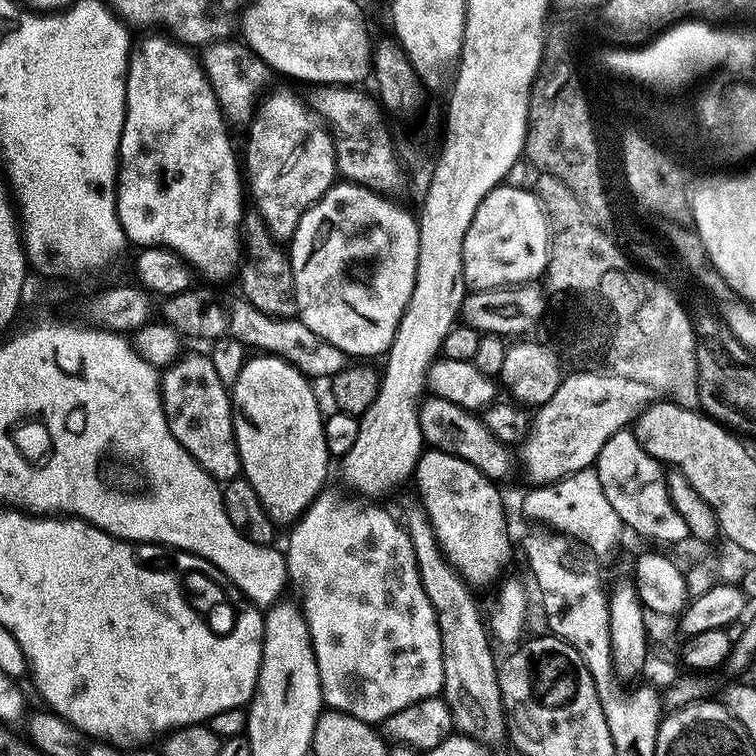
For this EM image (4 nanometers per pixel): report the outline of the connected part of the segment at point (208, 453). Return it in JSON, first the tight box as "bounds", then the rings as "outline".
{"bounds":[160,355,241,482],"outline":[[[181,355],[163,369],[160,377],[160,397],[164,403],[170,434],[217,482],[235,480],[241,475],[240,455],[232,425],[232,397],[218,378],[211,355]]]}

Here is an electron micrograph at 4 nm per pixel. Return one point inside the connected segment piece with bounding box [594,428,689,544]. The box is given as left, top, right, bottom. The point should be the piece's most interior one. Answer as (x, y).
(635, 482)

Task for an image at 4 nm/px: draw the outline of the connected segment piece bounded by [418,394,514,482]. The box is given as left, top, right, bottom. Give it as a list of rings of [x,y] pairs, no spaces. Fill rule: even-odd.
[[[428,394],[419,401],[420,410],[420,429],[424,435],[425,445],[429,449],[445,452],[446,454],[454,454],[458,458],[462,458],[466,462],[470,462],[478,470],[482,470],[482,474],[486,474],[494,482],[501,482],[512,472],[512,460],[514,464],[514,456],[510,453],[509,445],[495,436],[490,429],[484,424],[483,419],[475,411],[458,406],[454,402],[446,402],[446,398],[438,398],[437,396]]]

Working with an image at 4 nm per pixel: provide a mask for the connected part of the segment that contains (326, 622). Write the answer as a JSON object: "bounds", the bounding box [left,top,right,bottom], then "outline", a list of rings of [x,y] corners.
{"bounds":[288,490,444,726],"outline":[[[325,490],[289,532],[288,574],[292,578],[300,576],[304,586],[302,607],[308,618],[325,705],[380,726],[390,714],[398,714],[398,710],[406,710],[414,702],[440,696],[444,691],[442,638],[403,523],[384,508],[340,504],[331,490]]]}

